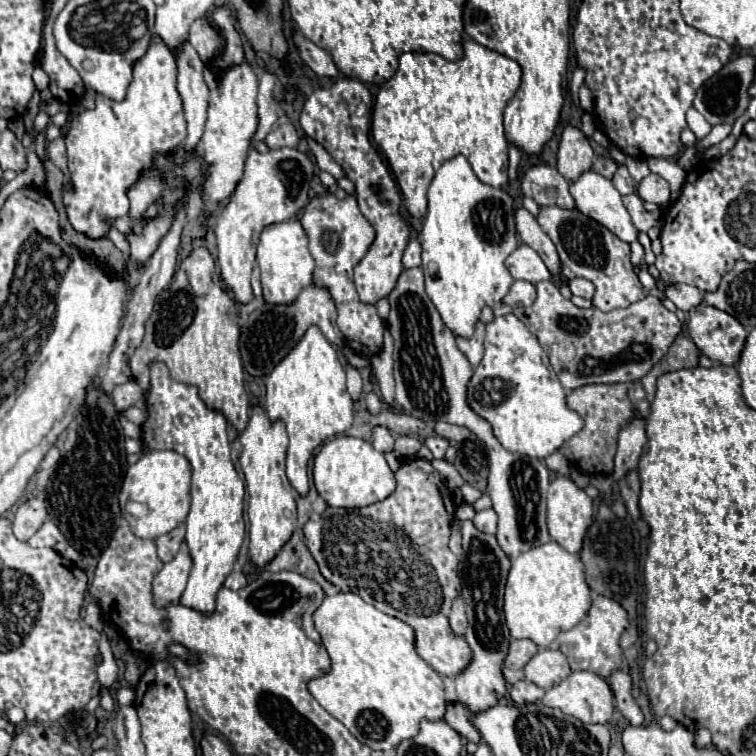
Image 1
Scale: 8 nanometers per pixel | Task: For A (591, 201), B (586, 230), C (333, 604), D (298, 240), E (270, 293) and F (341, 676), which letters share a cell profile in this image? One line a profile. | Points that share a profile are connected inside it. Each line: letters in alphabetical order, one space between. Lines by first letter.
A
B
C F
D E

